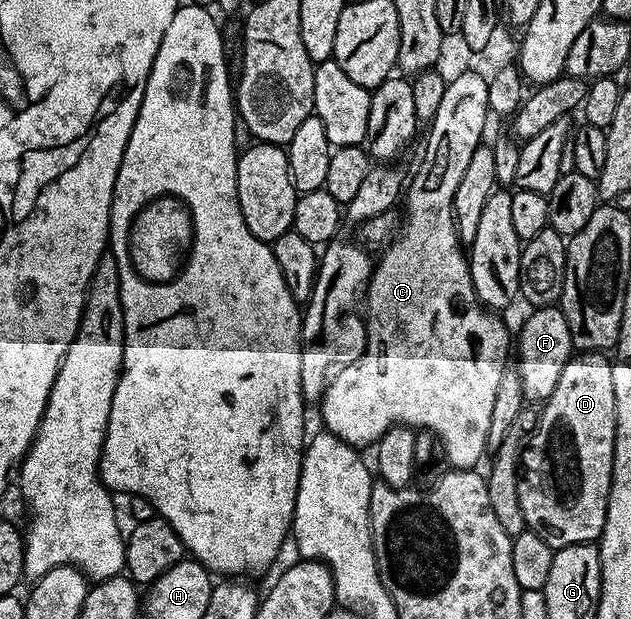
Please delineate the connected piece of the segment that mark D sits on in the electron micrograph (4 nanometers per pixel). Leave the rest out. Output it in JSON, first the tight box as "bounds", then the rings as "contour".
{"bounds":[521,352,615,549],"contour":[[[597,352],[572,355],[565,370],[561,370],[561,378],[557,378],[553,394],[542,401],[543,413],[539,416],[539,425],[531,436],[531,445],[526,445],[521,456],[521,514],[526,527],[545,538],[547,545],[553,549],[570,544],[589,544],[603,535],[615,465],[615,395],[612,361],[607,358]]]}

